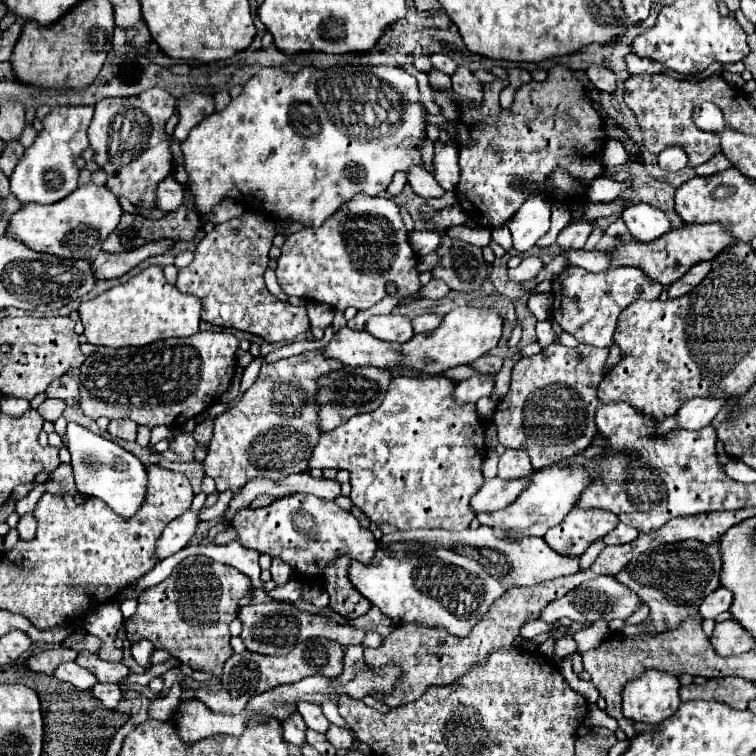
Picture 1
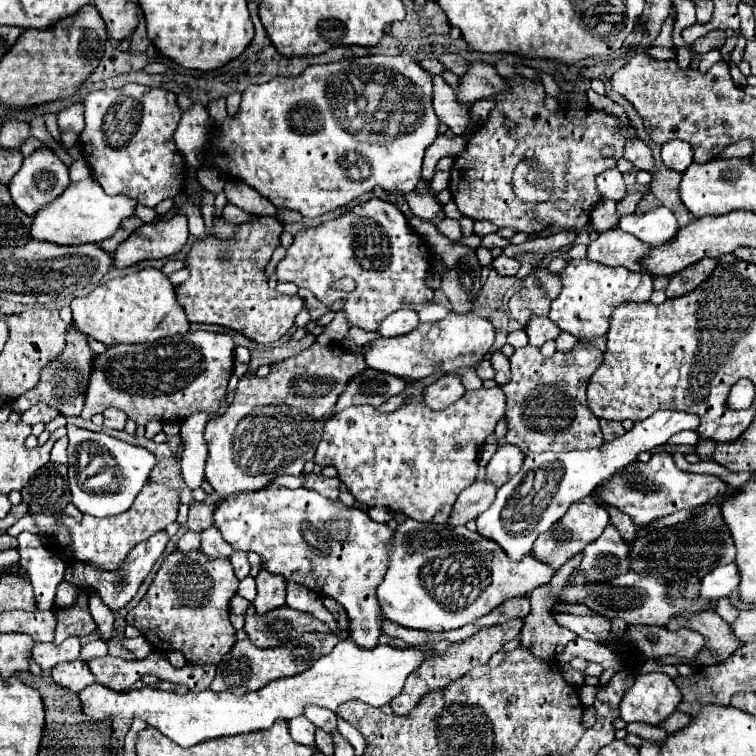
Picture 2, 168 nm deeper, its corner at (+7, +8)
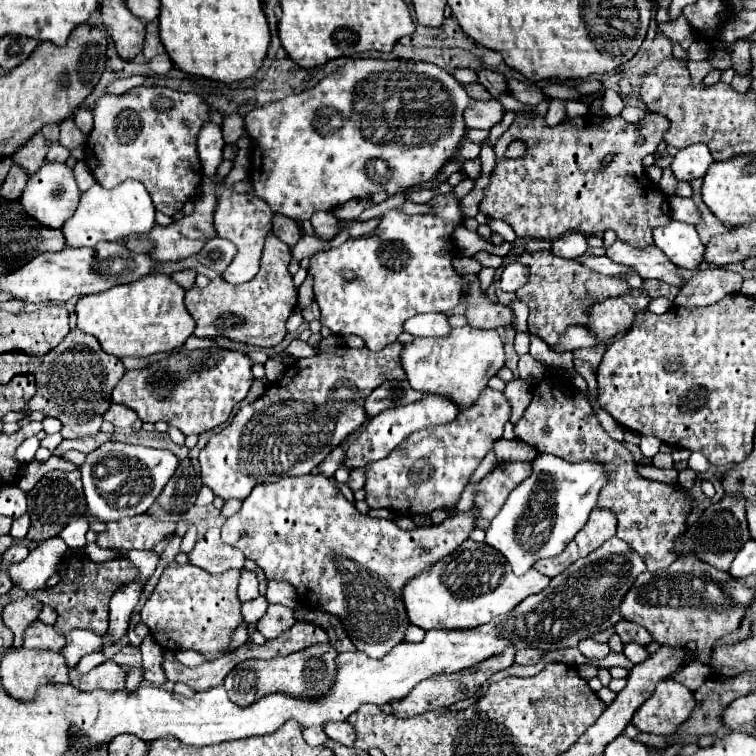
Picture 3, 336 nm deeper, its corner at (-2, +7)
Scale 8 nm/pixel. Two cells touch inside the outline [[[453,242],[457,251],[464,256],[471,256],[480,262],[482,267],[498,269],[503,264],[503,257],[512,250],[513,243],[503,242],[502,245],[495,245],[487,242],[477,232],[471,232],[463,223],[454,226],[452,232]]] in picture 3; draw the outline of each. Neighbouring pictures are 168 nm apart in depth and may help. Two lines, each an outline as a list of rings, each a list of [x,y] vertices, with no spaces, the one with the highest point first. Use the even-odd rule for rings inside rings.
[[[463,223],[454,226],[452,238],[455,246],[457,246],[457,251],[469,257],[480,251],[504,257],[513,247],[513,243],[510,242],[503,242],[502,245],[487,242],[477,232],[471,232],[464,227]]]
[[[485,251],[477,252],[471,257],[474,258],[474,260],[480,262],[482,267],[491,267],[494,269],[498,269],[498,267],[502,266],[503,264],[503,257],[496,256]]]

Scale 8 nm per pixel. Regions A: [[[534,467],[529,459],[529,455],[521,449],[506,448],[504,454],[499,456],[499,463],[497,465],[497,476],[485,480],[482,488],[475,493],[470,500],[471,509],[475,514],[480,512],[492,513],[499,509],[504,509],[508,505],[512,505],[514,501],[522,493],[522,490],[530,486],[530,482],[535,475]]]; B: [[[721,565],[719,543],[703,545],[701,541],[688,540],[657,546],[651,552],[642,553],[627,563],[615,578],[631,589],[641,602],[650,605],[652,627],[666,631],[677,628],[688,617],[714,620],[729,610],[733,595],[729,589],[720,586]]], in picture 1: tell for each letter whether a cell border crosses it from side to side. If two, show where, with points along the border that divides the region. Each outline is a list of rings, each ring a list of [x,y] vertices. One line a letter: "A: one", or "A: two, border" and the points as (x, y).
A: two, border (533, 470), (517, 478), (497, 476)
B: two, border (719, 586), (712, 590), (698, 605), (697, 613), (701, 619)

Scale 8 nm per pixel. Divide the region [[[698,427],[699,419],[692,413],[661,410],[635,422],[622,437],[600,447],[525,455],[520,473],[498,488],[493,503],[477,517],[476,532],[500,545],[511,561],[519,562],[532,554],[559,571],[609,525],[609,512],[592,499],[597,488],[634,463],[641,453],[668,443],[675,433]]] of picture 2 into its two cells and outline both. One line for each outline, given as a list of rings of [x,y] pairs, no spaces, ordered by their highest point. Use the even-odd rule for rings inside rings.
[[[661,410],[647,416],[647,419],[643,421],[635,422],[633,428],[625,432],[622,437],[618,437],[611,443],[604,443],[600,447],[558,453],[547,451],[525,455],[520,473],[511,477],[505,485],[498,488],[493,503],[477,517],[476,532],[480,533],[485,539],[490,539],[500,545],[511,561],[522,561],[526,555],[531,554],[535,540],[539,535],[546,533],[548,529],[553,527],[554,523],[558,523],[573,503],[579,502],[587,496],[592,496],[599,486],[604,485],[615,473],[623,471],[627,465],[634,463],[641,453],[651,451],[651,449],[655,449],[663,443],[668,443],[675,433],[687,429],[697,430],[698,427],[699,419],[692,413],[686,413],[684,410]]]
[[[587,496],[581,501],[573,503],[558,523],[554,523],[551,529],[539,535],[535,540],[531,554],[535,559],[550,565],[551,569],[559,571],[574,555],[582,554],[588,543],[596,541],[596,538],[609,525],[609,520],[609,512],[598,503],[595,503],[592,496]]]

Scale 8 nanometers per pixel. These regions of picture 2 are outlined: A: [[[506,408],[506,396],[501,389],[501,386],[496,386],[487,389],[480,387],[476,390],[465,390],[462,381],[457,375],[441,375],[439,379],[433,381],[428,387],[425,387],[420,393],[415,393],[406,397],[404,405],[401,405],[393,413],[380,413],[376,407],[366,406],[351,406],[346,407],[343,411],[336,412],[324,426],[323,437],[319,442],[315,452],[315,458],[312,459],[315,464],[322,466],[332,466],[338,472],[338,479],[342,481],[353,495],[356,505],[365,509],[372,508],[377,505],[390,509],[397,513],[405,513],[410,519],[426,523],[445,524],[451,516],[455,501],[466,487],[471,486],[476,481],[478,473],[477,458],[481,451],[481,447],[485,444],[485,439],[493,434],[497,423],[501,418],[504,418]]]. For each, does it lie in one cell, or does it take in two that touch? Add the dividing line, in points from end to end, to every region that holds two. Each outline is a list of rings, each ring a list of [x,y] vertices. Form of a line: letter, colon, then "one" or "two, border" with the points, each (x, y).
A: two, border (466, 390), (454, 402), (440, 410), (434, 410), (425, 404), (420, 397), (420, 393)

